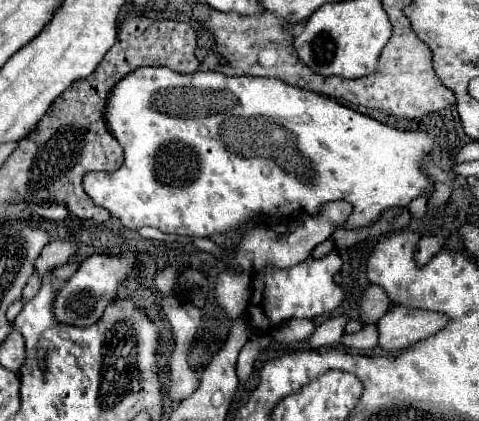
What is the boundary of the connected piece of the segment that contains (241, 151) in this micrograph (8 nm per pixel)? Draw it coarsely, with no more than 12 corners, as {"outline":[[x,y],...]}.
{"outline":[[138,68],[84,190],[204,236],[434,190],[436,138],[276,78]]}

